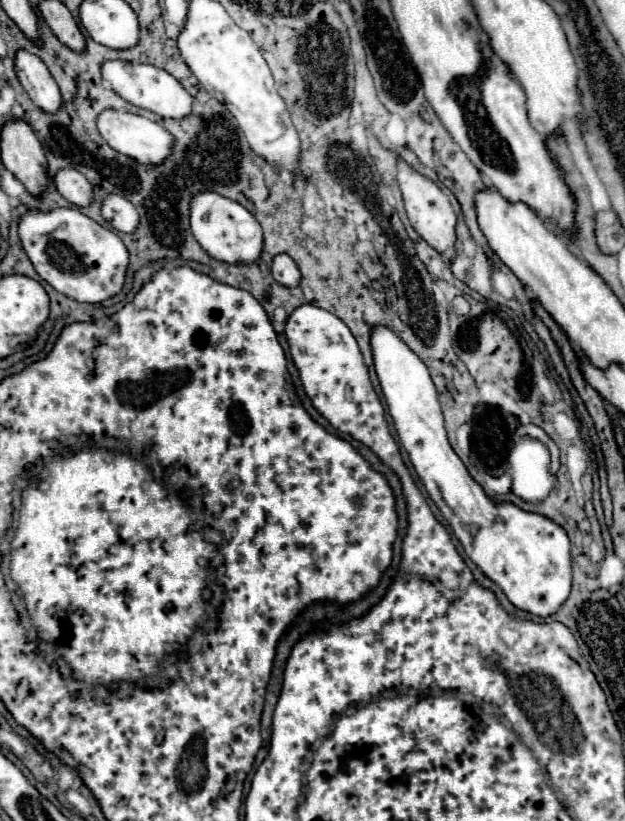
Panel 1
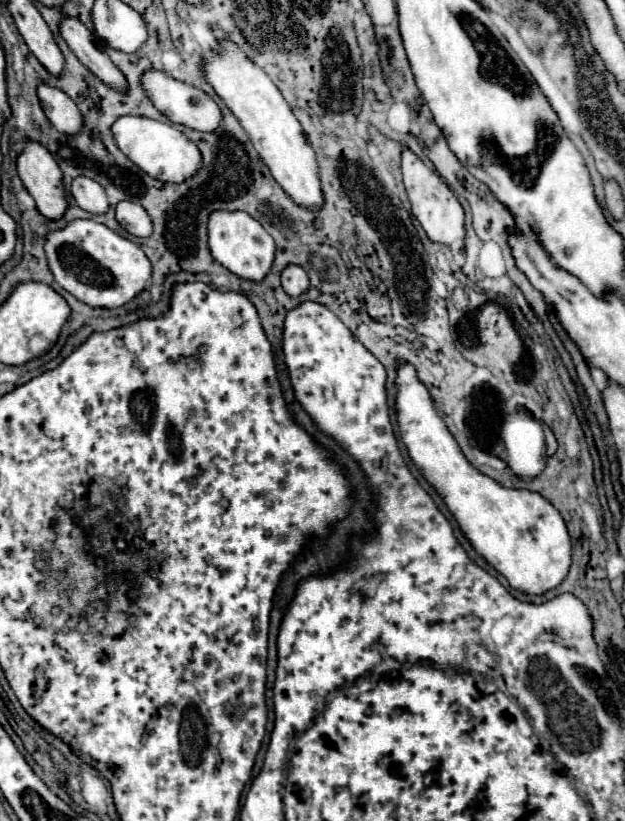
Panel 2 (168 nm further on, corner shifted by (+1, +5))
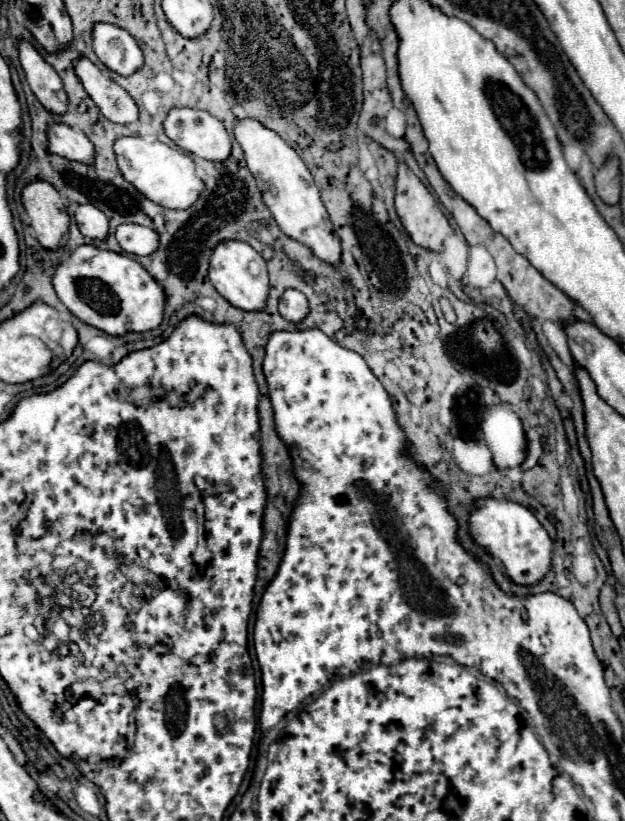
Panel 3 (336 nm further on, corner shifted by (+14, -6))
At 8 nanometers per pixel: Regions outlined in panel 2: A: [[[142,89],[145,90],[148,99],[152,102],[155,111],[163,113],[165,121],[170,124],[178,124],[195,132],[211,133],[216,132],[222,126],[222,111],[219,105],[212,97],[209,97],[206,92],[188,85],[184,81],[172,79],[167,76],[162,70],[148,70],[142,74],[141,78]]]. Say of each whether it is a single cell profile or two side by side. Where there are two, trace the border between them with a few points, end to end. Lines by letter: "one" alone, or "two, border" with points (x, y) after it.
A: one

